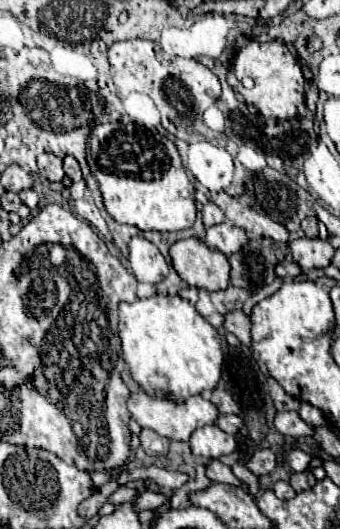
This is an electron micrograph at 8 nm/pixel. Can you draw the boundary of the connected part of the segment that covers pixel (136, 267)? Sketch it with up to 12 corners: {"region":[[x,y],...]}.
{"region":[[141,235],[129,241],[137,281],[159,283],[169,273],[161,251]]}

